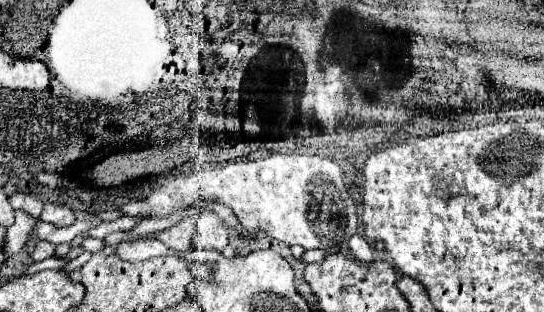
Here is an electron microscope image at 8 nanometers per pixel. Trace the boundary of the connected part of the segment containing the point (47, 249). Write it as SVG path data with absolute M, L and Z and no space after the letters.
M39 241L31 253L31 259L33 261L43 261L43 259L49 259L55 255L55 245L53 243L47 243L47 241Z

